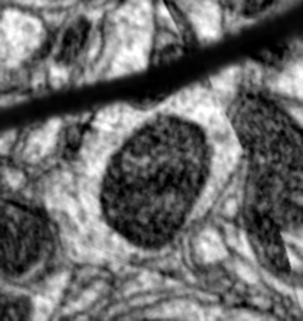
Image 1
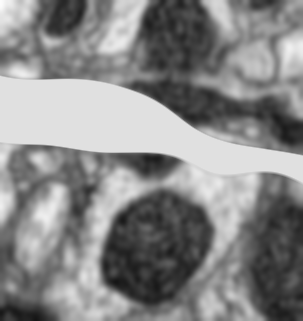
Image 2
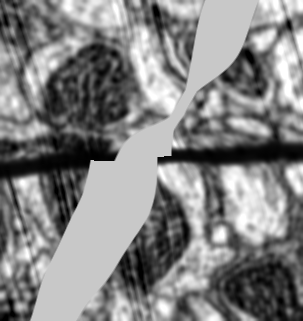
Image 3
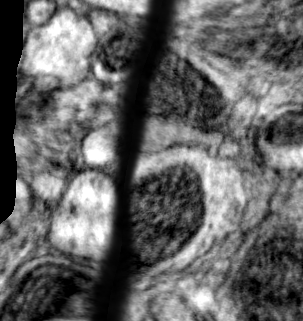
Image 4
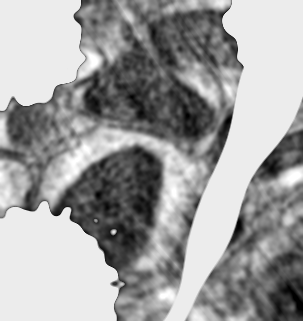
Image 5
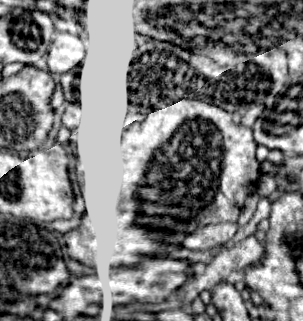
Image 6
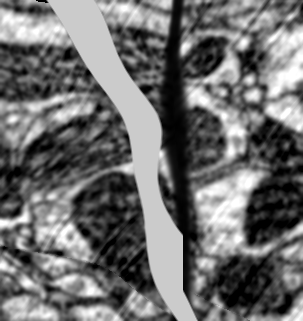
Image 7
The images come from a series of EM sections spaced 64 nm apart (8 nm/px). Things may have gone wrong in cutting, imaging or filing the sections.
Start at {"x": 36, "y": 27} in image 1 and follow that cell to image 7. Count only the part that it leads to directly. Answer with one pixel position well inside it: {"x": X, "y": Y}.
{"x": 294, "y": 56}

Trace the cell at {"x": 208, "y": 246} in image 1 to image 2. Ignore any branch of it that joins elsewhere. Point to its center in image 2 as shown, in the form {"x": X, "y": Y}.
{"x": 209, "y": 308}

